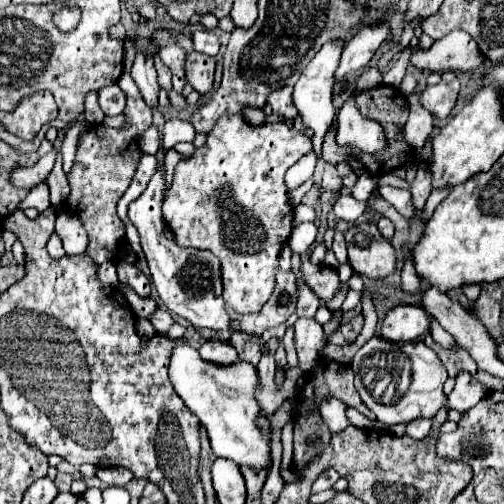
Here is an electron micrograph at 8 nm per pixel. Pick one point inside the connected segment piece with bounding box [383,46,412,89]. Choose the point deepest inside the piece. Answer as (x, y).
(394, 77)

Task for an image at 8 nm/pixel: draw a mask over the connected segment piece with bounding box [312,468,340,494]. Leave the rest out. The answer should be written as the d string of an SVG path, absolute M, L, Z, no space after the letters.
M328 468L328 470L322 472L322 474L318 476L318 480L314 482L312 494L318 494L318 492L322 492L322 490L330 490L338 478L340 478L340 476L336 474L336 470L334 470L334 468Z

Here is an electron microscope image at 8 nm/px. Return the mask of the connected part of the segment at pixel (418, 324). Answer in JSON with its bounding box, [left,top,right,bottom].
[380,306,430,342]

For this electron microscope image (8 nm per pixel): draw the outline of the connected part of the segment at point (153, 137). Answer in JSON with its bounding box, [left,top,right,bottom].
[138,126,160,154]

